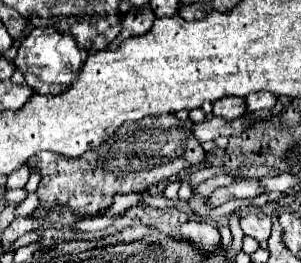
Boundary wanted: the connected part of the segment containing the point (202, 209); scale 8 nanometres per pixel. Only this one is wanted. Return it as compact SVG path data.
M193 194L188 201L190 208L199 216L206 218L210 215L213 208L206 204L206 197L201 194Z

